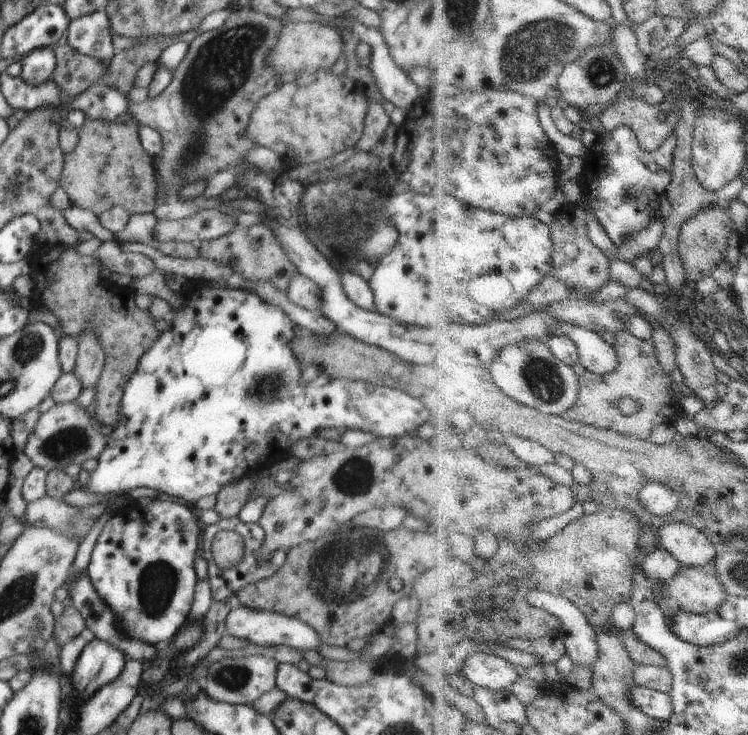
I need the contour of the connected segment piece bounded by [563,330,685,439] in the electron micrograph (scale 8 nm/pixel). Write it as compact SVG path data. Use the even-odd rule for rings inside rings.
M627 330L618 332L614 347L620 358L620 368L614 374L606 376L588 370L580 376L580 400L563 417L641 439L650 439L662 424L677 423L678 420L684 419L680 400L677 400L670 388L679 384L672 381L670 373L662 370L655 344L654 340L642 340ZM624 400L636 402L632 414L624 414Z

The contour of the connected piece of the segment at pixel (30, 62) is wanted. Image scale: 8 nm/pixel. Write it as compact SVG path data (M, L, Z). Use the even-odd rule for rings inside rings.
M42 47L29 52L21 58L22 71L20 77L30 86L40 86L53 78L56 68L56 57L52 47Z

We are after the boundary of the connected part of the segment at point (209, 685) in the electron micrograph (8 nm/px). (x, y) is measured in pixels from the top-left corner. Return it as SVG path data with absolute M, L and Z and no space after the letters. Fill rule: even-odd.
M261 654L222 658L208 666L204 680L202 680L202 689L216 702L251 705L262 694L277 688L276 674L278 674L278 662L274 658L266 658Z

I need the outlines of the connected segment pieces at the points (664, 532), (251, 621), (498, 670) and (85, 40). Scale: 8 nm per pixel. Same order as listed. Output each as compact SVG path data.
M680 520L664 525L659 535L660 545L672 552L684 567L704 566L721 551L705 532Z
M233 601L231 611L227 615L225 634L248 639L252 644L284 644L284 646L290 646L290 648L296 648L296 650L318 650L321 644L320 638L318 638L314 629L298 620L298 618L284 616L284 614L278 614L278 612L272 612L272 610L248 608L248 606L239 604L237 601Z
M478 652L466 661L461 681L469 688L510 690L519 676L516 664L498 655Z
M105 9L70 21L67 43L80 54L111 61L114 56L112 26Z

